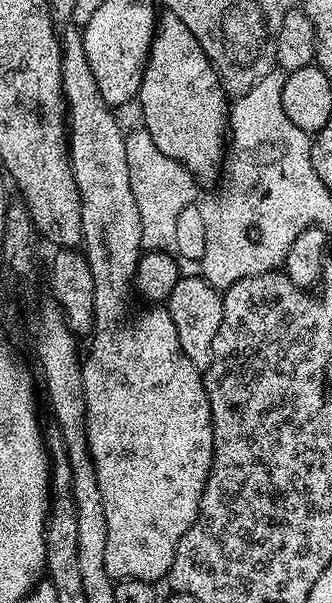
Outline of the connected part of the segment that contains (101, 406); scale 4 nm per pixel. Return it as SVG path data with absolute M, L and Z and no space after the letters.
M68 25L65 31L63 28L60 52L68 156L82 201L82 254L88 258L90 277L94 277L94 313L99 328L91 336L92 348L82 359L82 385L86 397L88 452L94 461L98 493L102 493L102 513L106 517L106 573L110 573L114 581L141 579L155 584L156 579L163 580L167 576L178 541L182 541L186 529L194 525L200 512L214 453L210 401L201 368L186 357L178 341L178 329L174 329L167 309L152 305L129 323L116 323L116 319L124 315L128 294L133 294L142 254L142 229L130 189L130 165L126 165L126 131L112 116L115 115L113 108L102 101L102 93L98 93L98 81L94 81L94 73L90 73L90 61L86 61L83 34L75 26Z

